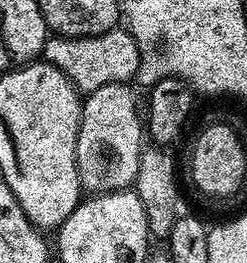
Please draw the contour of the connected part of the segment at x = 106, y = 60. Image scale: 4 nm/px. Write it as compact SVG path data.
M121 26L107 30L107 34L91 38L71 38L53 34L46 39L43 60L62 72L78 93L88 94L99 90L99 86L129 84L139 70L139 46L135 46L133 35Z

